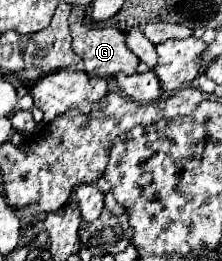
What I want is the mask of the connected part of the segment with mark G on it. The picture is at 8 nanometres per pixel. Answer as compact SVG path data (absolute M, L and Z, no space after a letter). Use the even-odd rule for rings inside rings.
M81 22L71 26L73 36L73 52L81 56L85 64L85 72L91 78L103 78L103 76L115 76L117 72L135 74L139 66L139 58L125 46L125 34L117 28L89 28Z

